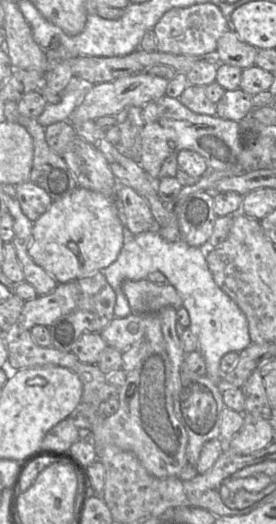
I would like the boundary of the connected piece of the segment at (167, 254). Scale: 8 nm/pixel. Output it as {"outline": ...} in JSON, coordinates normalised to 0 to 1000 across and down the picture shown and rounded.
{"outline":[[[562,433],[500,448],[464,448],[420,496],[366,515],[420,561],[413,603],[449,607],[478,597],[446,559],[453,534],[514,534],[558,517],[580,517],[609,540],[634,548],[663,573],[688,605],[688,628],[717,645],[717,670],[746,697],[746,718],[786,733],[801,731],[797,687],[826,672],[873,672],[909,655],[899,615],[862,582],[779,540],[746,498],[746,473],[699,471],[652,456],[605,462]]]}

